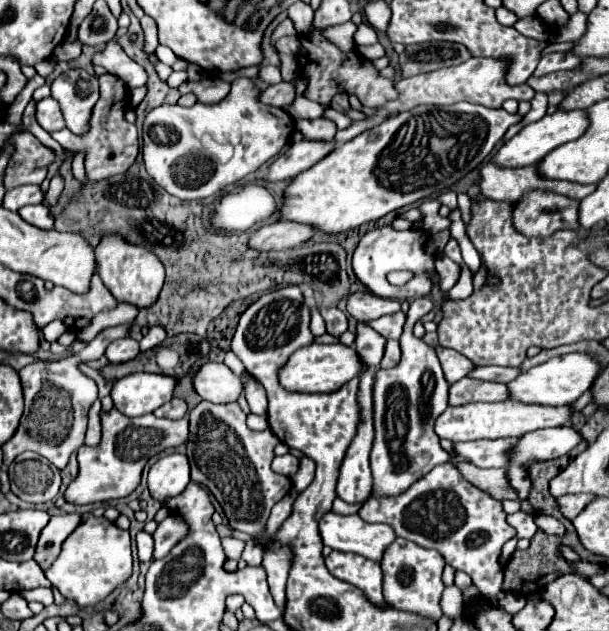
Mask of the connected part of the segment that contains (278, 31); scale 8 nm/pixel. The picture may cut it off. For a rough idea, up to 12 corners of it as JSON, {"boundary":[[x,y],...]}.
{"boundary":[[286,18],[273,31],[271,44],[283,36],[296,35],[294,24]]}

